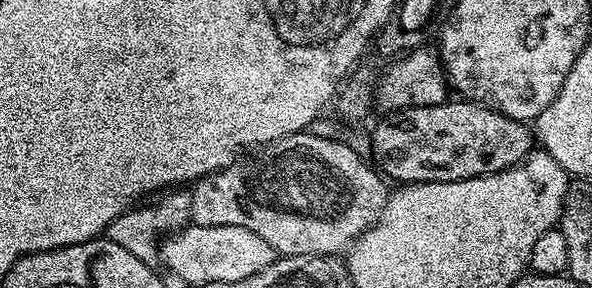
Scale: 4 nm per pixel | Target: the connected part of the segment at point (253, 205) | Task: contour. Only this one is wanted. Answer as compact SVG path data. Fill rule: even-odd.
M308 130L299 131L295 135L288 135L274 143L266 143L264 147L238 158L237 162L232 163L230 167L216 171L214 175L204 175L201 179L197 180L191 187L193 196L191 197L189 218L198 227L239 225L243 229L251 229L256 235L263 237L263 241L267 241L267 245L271 245L274 252L281 257L286 255L340 256L342 252L353 246L353 240L361 232L368 229L381 216L381 211L385 208L385 203L390 197L390 192L388 190L385 191L385 186L387 186L386 180L368 162L366 162L367 164L365 162L366 160L362 156L354 153L353 148L349 146L348 142L338 141L337 139L325 139L321 135L310 133Z

